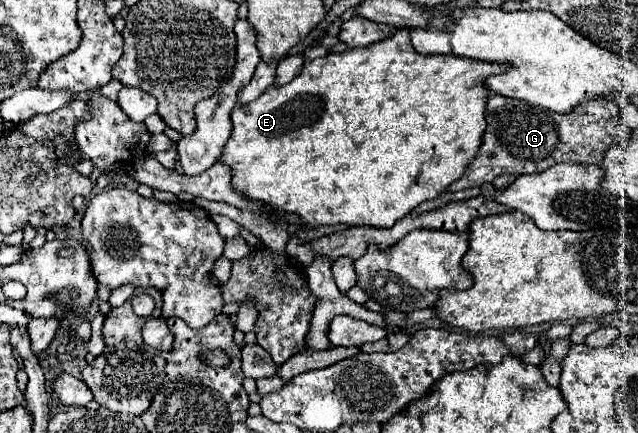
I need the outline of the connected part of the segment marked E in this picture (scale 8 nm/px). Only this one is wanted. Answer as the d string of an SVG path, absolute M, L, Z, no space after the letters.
M397 29L391 37L367 45L367 47L355 47L347 49L343 53L329 53L323 59L305 61L303 71L287 85L275 89L269 87L255 103L249 103L247 107L235 107L231 113L233 121L233 133L227 141L227 147L223 151L221 161L227 163L233 171L233 187L241 191L249 199L259 199L267 203L269 207L297 213L303 217L303 221L309 227L315 225L333 225L333 223L347 223L347 225L373 225L373 227L393 227L399 219L409 215L417 205L435 199L439 193L443 193L453 181L457 181L465 171L467 165L477 157L475 153L481 147L483 133L487 129L485 121L485 107L489 99L489 89L485 85L485 79L491 75L499 75L507 71L507 63L485 63L477 59L457 57L457 55L421 55L413 51L409 29Z

